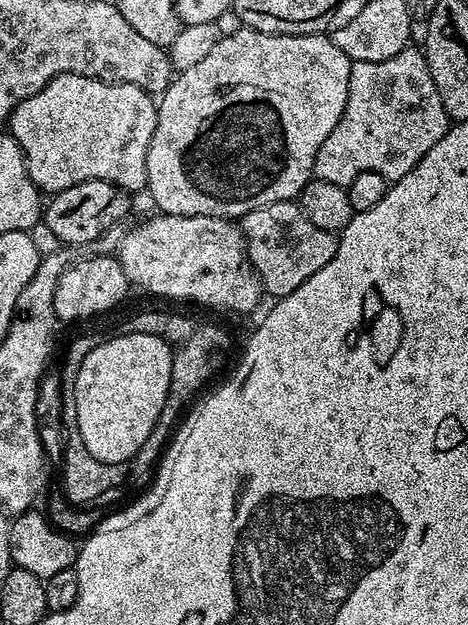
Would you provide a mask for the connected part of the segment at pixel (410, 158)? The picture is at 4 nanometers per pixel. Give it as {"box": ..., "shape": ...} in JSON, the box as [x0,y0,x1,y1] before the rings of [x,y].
{"box":[314,47,450,186],"shape":[[[419,47],[404,48],[382,62],[353,60],[346,110],[330,138],[322,142],[314,162],[315,179],[347,186],[363,172],[382,174],[390,182],[401,180],[447,134],[450,121],[430,78],[428,63]]]}

